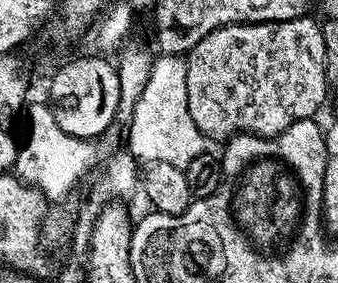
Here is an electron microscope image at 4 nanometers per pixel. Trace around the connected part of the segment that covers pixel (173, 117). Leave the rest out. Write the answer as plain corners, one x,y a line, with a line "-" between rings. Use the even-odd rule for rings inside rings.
159,54
153,60
150,79
128,124
130,131
126,149
137,162
164,162
184,168
206,151
206,138
194,126
190,116
186,88
187,66
187,60
179,54

